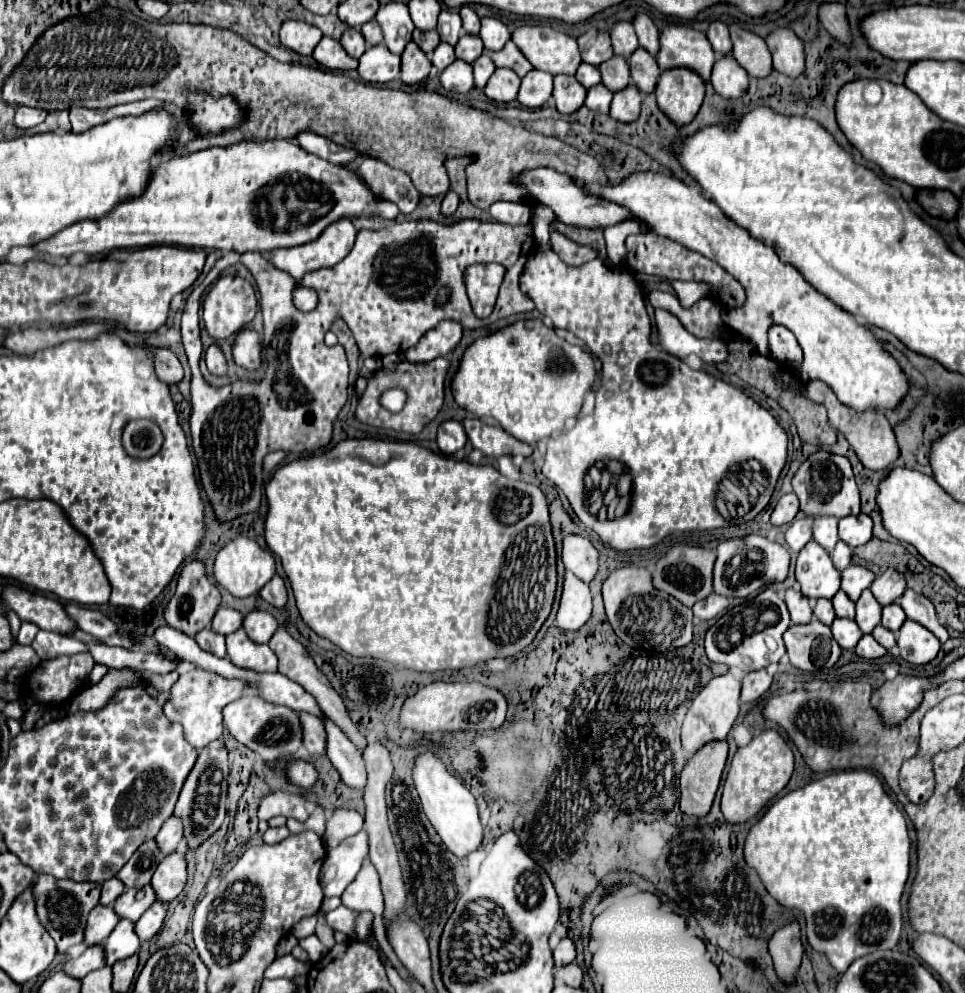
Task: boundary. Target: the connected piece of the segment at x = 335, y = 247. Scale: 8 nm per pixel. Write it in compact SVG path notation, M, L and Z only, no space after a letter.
M340 218L326 226L326 230L314 242L300 244L296 248L278 248L268 252L268 262L292 274L294 278L302 278L310 270L318 270L324 266L334 266L352 250L352 242L356 240L356 228L352 220Z

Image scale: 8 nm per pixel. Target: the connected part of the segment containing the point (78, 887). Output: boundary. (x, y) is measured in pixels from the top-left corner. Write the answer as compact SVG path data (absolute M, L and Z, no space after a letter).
M38 874L32 882L32 894L36 902L36 914L46 932L54 938L58 952L66 952L70 946L82 942L84 920L90 910L100 900L100 884L98 882L74 882L74 880L58 880L48 874Z

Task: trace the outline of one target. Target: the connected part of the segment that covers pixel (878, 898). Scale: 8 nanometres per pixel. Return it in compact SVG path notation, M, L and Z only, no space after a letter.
M834 771L778 798L748 832L744 860L756 870L768 894L780 906L804 914L808 944L826 954L838 972L872 950L898 946L902 930L900 898L910 874L910 838L904 814L870 771Z

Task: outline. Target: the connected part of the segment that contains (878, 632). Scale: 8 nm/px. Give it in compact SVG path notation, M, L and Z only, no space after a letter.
M876 626L874 630L872 630L872 636L874 636L874 640L878 642L878 644L882 644L884 648L894 648L896 646L896 638L894 638L894 634L890 632L890 630L886 630L884 626Z

